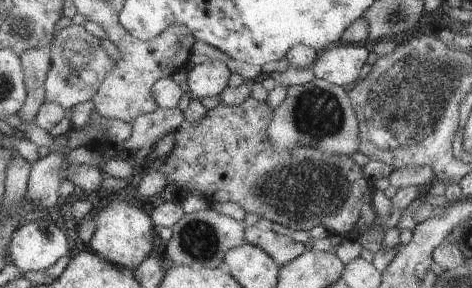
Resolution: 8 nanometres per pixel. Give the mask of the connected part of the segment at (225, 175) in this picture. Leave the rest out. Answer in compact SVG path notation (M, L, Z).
M250 97L240 105L219 104L208 110L198 121L186 121L174 132L174 145L170 153L158 158L151 158L144 170L163 173L168 184L175 184L180 198L192 193L207 200L208 208L218 202L233 201L243 206L246 213L261 218L261 223L280 223L294 230L310 231L322 225L330 235L340 235L349 240L358 239L364 232L374 228L386 231L382 223L378 224L372 207L374 187L370 180L362 177L362 167L350 156L328 153L325 149L312 146L279 148L267 134L274 110L266 102Z

